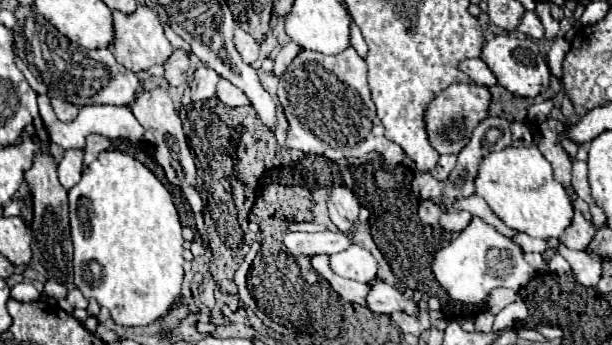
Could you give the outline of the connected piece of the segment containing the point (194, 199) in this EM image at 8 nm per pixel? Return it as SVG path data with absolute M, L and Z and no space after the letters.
M181 186L181 192L183 192L183 196L187 198L187 202L191 204L193 212L201 212L201 208L203 208L203 202L201 202L201 196L199 196L199 192L197 192L193 186Z

